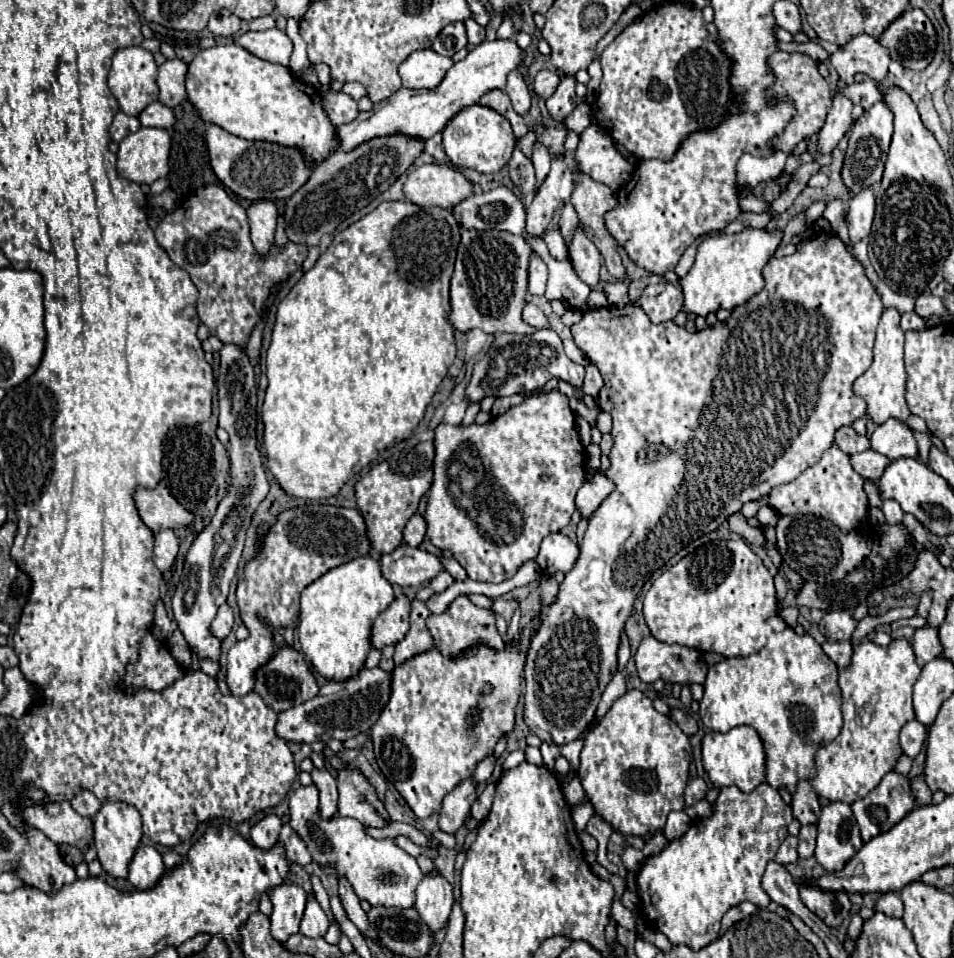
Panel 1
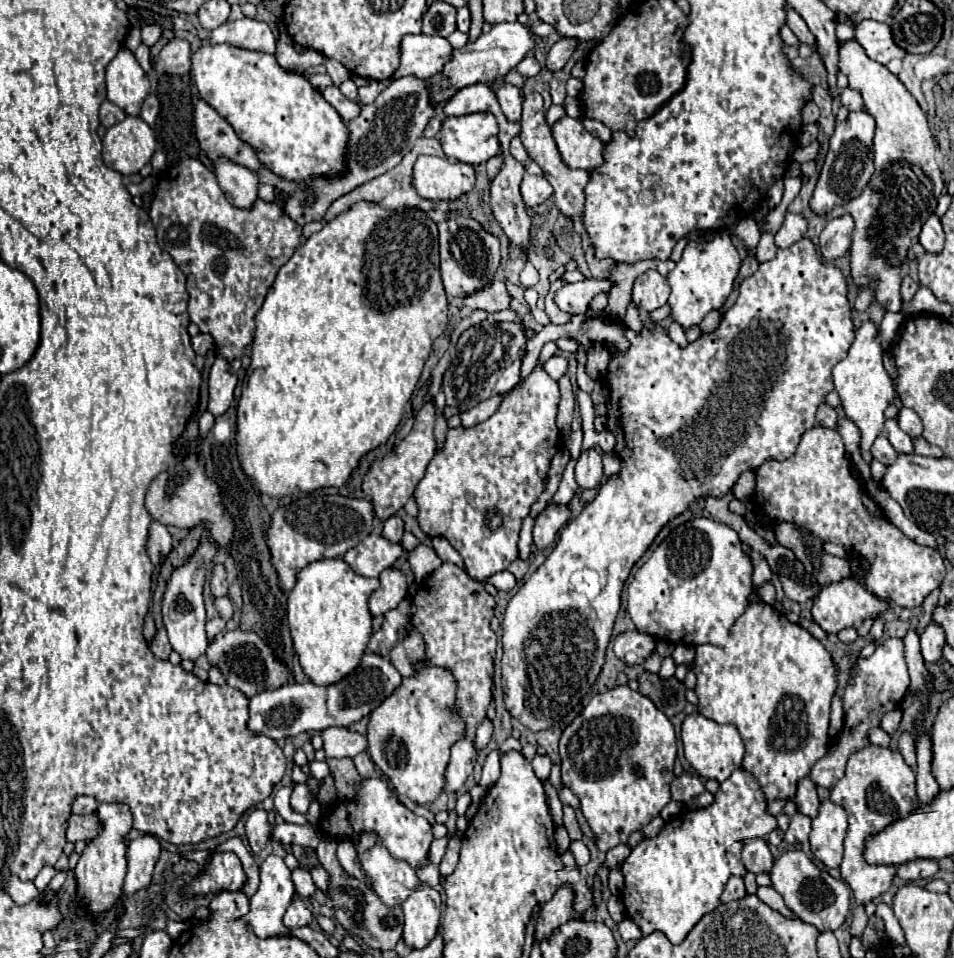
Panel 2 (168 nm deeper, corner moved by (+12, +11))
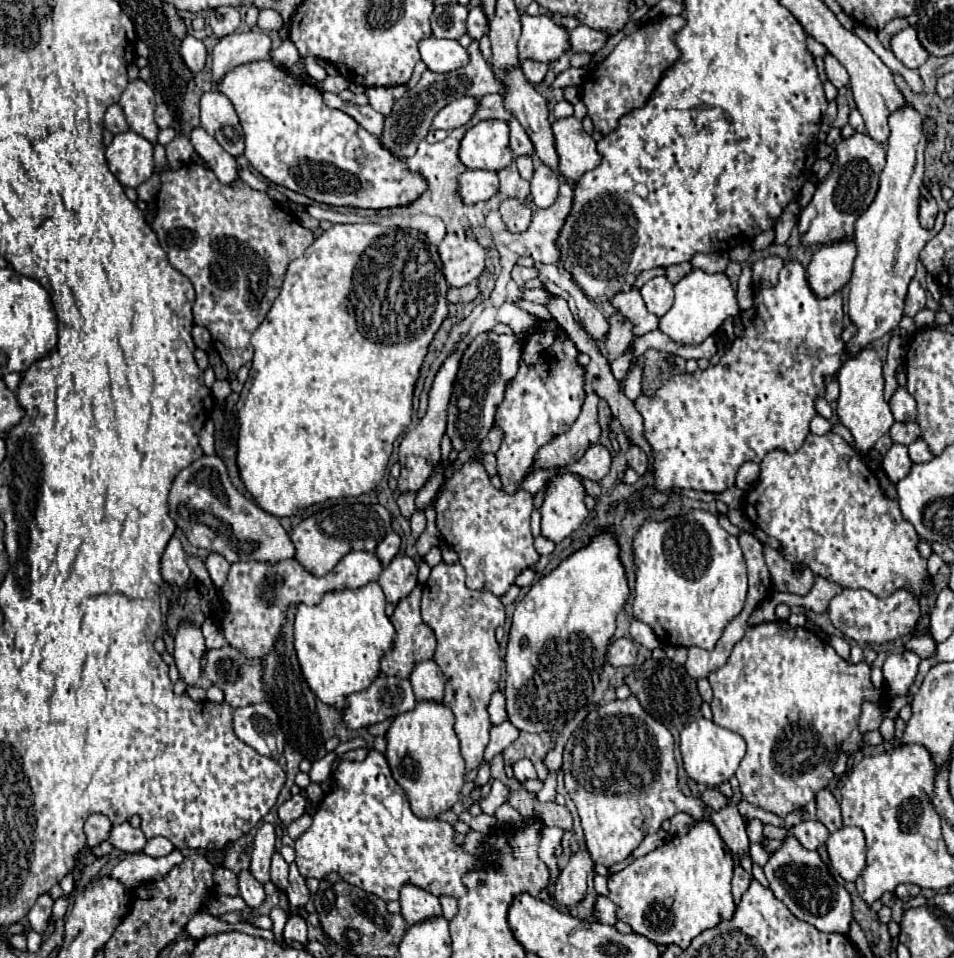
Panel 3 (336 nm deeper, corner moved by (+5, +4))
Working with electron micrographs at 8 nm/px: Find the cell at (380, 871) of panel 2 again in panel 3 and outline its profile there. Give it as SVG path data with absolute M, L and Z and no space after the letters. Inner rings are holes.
M415 885L403 887L399 903L401 903L401 915L407 921L407 925L415 925L415 923L441 915L439 897L431 895L429 891L423 891L421 887L415 887Z

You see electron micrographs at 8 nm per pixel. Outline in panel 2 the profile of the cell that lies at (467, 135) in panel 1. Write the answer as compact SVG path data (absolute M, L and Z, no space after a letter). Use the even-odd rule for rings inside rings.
M490 112L450 116L438 134L444 154L466 164L482 164L500 152L498 124Z

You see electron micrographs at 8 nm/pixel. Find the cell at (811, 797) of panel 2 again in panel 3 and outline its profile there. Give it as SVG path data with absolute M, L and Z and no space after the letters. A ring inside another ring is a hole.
M823 789L817 793L817 819L833 833L833 831L839 831L843 827L843 821L841 821L841 809L839 809L839 803L835 801L835 797L831 795L829 789Z

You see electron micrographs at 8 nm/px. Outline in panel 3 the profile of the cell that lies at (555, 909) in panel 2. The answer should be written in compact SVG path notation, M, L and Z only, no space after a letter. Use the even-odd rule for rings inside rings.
M579 849L571 855L567 867L561 871L555 885L555 905L575 905L585 897L587 875L593 871L593 861L587 849Z

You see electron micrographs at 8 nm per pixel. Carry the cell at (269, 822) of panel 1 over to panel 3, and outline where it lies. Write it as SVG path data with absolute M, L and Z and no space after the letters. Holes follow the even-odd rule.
M263 823L255 835L251 851L251 867L249 867L249 871L259 883L269 881L269 863L273 851L275 851L275 827L271 823Z

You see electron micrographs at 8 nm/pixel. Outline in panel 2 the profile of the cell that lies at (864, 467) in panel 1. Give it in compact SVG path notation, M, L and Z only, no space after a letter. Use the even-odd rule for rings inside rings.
M880 434L880 436L874 440L874 444L872 444L872 448L870 448L870 454L872 454L872 458L876 458L878 462L882 462L884 466L892 464L892 460L896 460L896 456L898 456L898 452L890 446L890 442L888 442L888 438L886 438L884 434Z

